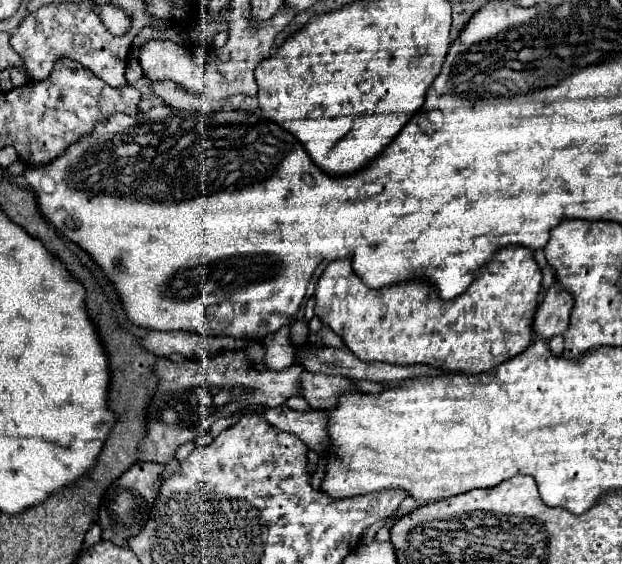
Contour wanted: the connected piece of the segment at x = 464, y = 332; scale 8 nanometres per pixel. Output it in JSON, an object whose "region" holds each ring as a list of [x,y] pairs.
{"region":[[[507,246],[500,249],[492,261],[482,267],[472,285],[456,299],[442,301],[434,287],[426,281],[406,281],[382,289],[368,289],[360,277],[352,271],[346,259],[332,261],[316,285],[314,313],[322,325],[330,327],[342,337],[344,345],[362,361],[382,361],[390,365],[430,365],[442,371],[458,371],[468,375],[480,375],[496,365],[522,353],[532,339],[532,319],[538,305],[542,273],[534,263],[532,251],[522,247]]]}

